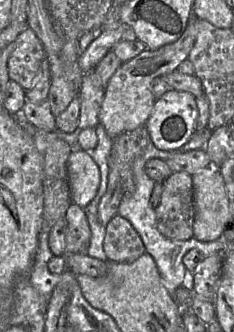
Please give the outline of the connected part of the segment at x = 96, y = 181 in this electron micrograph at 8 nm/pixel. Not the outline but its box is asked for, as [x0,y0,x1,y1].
[67,151,100,208]

